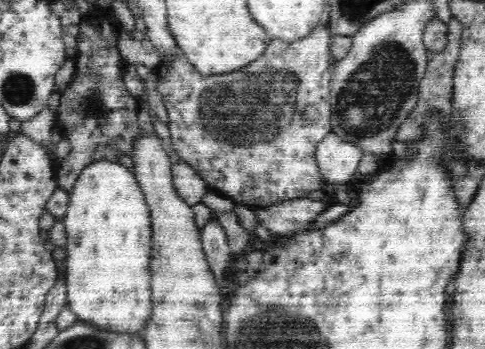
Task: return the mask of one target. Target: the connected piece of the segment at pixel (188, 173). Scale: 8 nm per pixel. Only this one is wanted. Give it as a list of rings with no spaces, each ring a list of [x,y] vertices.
[[[183,160],[172,164],[171,174],[176,193],[191,206],[201,203],[203,195],[210,189],[203,177]]]

